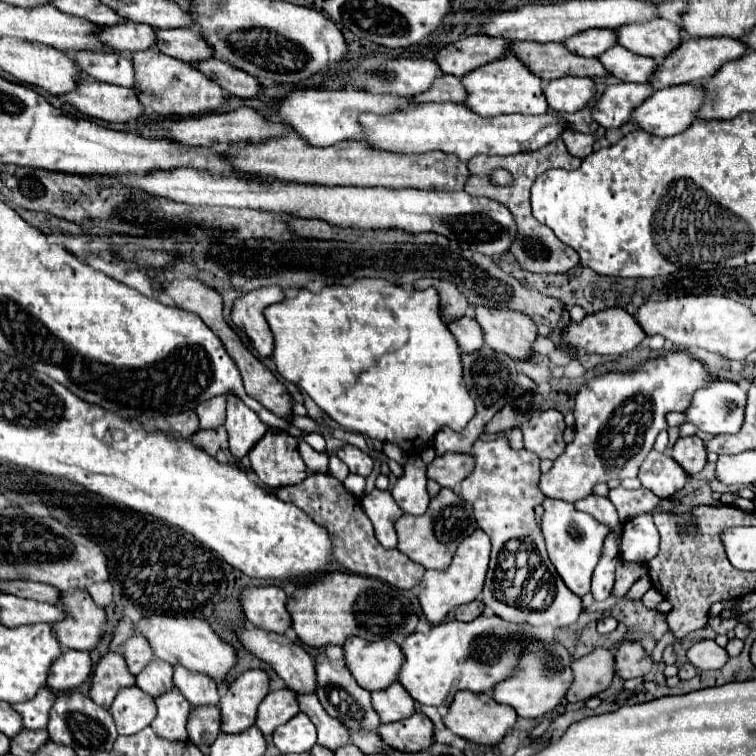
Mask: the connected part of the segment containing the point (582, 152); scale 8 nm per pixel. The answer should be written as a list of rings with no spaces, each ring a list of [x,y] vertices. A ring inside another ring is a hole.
[[[567,132],[567,136],[561,136],[561,140],[567,146],[567,152],[577,158],[585,158],[593,152],[593,142],[597,140],[595,134],[581,134],[581,132]]]

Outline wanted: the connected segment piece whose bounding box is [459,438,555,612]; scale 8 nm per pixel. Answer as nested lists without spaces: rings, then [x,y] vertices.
[[[497,438],[497,440],[489,440],[489,442],[477,440],[473,444],[473,448],[471,448],[471,456],[475,458],[475,468],[461,482],[459,494],[461,494],[463,500],[467,500],[473,506],[473,514],[475,514],[475,520],[477,520],[479,528],[491,538],[492,548],[482,590],[482,601],[487,609],[495,612],[496,605],[501,603],[494,597],[493,593],[495,569],[499,565],[498,556],[503,550],[505,542],[529,537],[543,564],[549,570],[555,568],[549,560],[549,556],[547,556],[540,525],[535,522],[535,512],[533,512],[533,508],[545,500],[545,496],[539,490],[539,478],[541,478],[539,456],[535,456],[533,452],[515,452],[515,450],[511,450],[511,446],[509,446],[509,442],[505,438]]]

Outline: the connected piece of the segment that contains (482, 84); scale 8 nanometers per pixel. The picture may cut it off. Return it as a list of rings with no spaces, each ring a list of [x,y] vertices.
[[[507,54],[505,58],[493,60],[467,76],[461,78],[467,88],[467,100],[463,106],[471,108],[479,116],[499,116],[499,114],[545,114],[547,100],[543,96],[543,80],[525,68],[525,64]]]

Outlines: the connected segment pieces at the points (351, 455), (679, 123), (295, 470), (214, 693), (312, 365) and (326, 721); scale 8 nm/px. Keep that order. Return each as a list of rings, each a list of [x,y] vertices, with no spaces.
[[[345,444],[343,448],[337,450],[337,456],[349,466],[349,470],[353,474],[359,474],[359,476],[369,476],[371,470],[373,470],[373,460],[371,456],[367,456],[365,452],[361,452],[359,448],[351,446],[351,444]]]
[[[681,84],[681,86],[669,86],[663,90],[653,92],[639,108],[635,108],[631,122],[635,126],[639,126],[641,130],[655,134],[655,136],[671,136],[671,134],[679,134],[685,128],[689,128],[691,122],[695,122],[697,118],[697,110],[703,104],[703,88],[699,90],[699,86],[691,86],[691,84]]]
[[[267,432],[249,452],[249,460],[261,484],[271,490],[297,484],[309,476],[299,454],[299,442],[287,432]]]
[[[177,664],[173,666],[173,682],[179,688],[179,692],[191,702],[191,706],[219,704],[217,682],[207,674],[191,672],[181,664]]]
[[[359,278],[353,284],[345,286],[341,284],[328,285],[313,294],[309,290],[299,290],[299,294],[295,298],[285,298],[279,304],[273,304],[265,310],[265,320],[269,322],[273,336],[275,336],[275,352],[273,352],[273,360],[277,364],[279,374],[301,386],[311,398],[313,402],[337,424],[341,424],[343,428],[351,430],[351,432],[359,432],[363,436],[369,436],[373,440],[379,442],[393,442],[397,444],[405,454],[409,456],[417,456],[421,454],[421,450],[433,440],[433,436],[443,428],[449,426],[455,432],[463,430],[467,426],[467,422],[475,416],[475,402],[471,400],[469,392],[467,392],[467,384],[463,380],[463,364],[461,364],[461,352],[457,346],[457,340],[453,338],[453,334],[449,332],[449,328],[443,324],[441,316],[439,316],[439,294],[435,288],[427,288],[427,290],[405,290],[393,282],[387,280],[379,280],[379,278]]]
[[[295,694],[295,696],[297,696],[299,710],[305,712],[317,728],[317,734],[319,734],[317,744],[321,744],[329,750],[337,750],[339,746],[345,746],[349,742],[349,734],[343,728],[343,724],[339,724],[339,720],[331,718],[325,712],[325,708],[319,704],[315,694]]]

